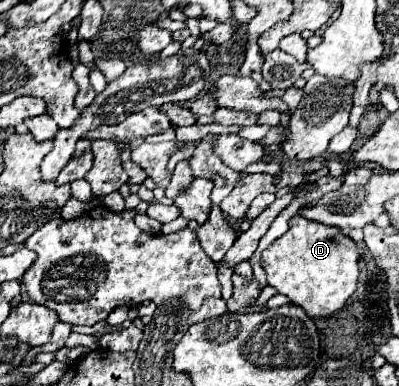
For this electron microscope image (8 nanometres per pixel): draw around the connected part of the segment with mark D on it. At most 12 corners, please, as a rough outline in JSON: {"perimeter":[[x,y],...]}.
{"perimeter":[[296,215],[262,251],[268,285],[310,317],[356,291],[356,243]]}

